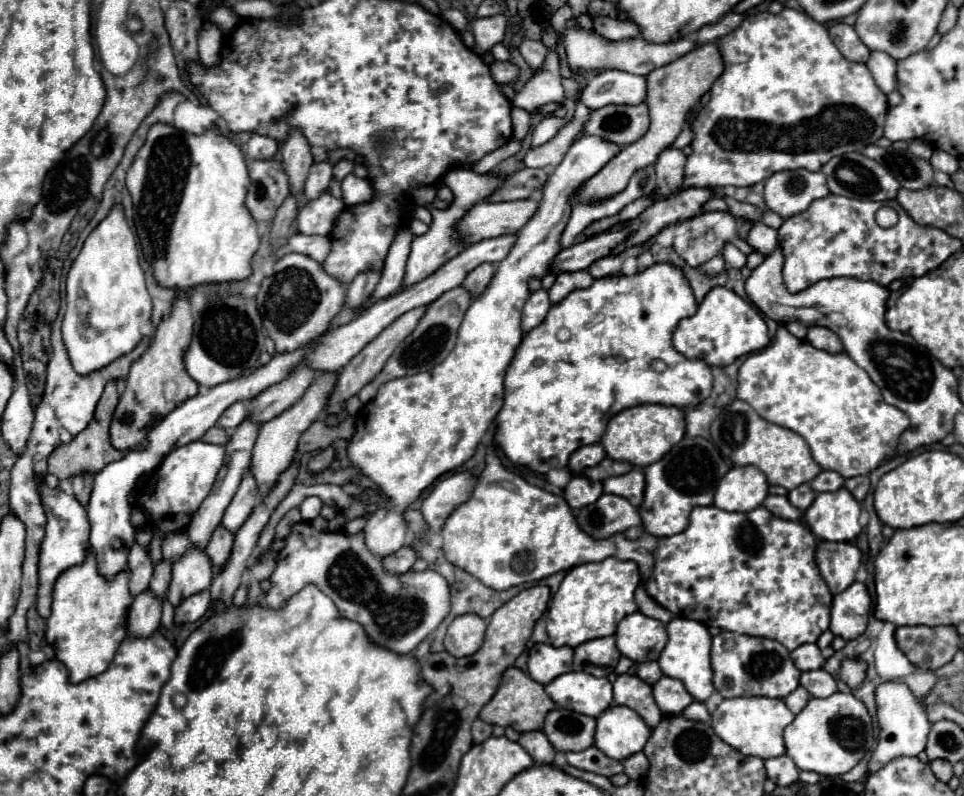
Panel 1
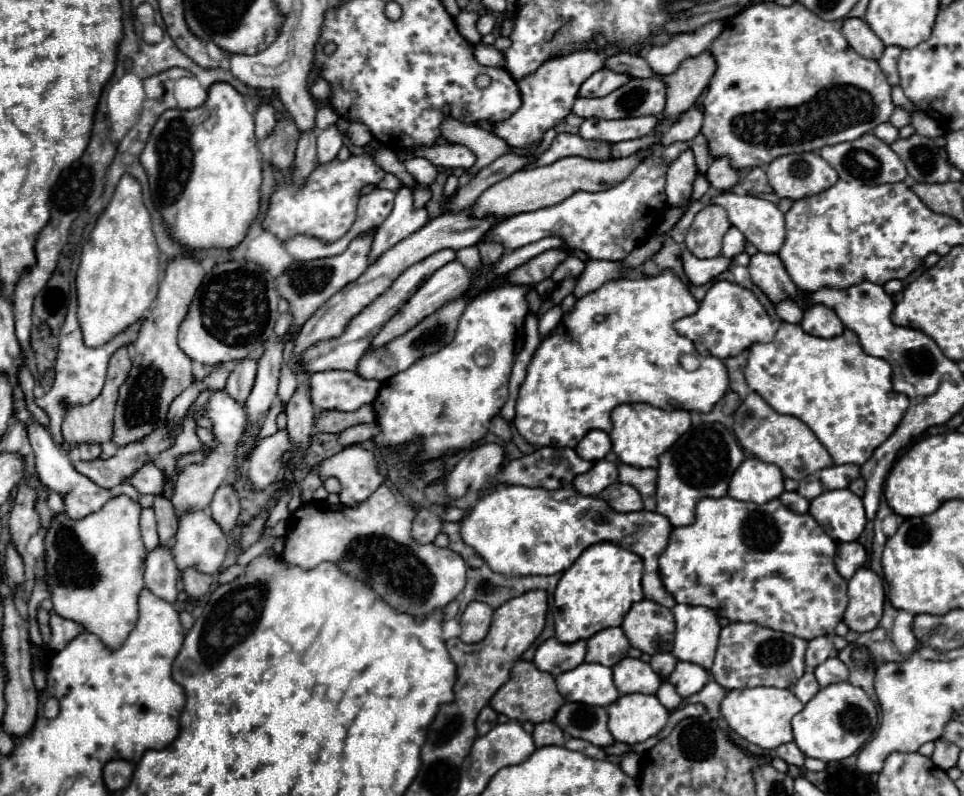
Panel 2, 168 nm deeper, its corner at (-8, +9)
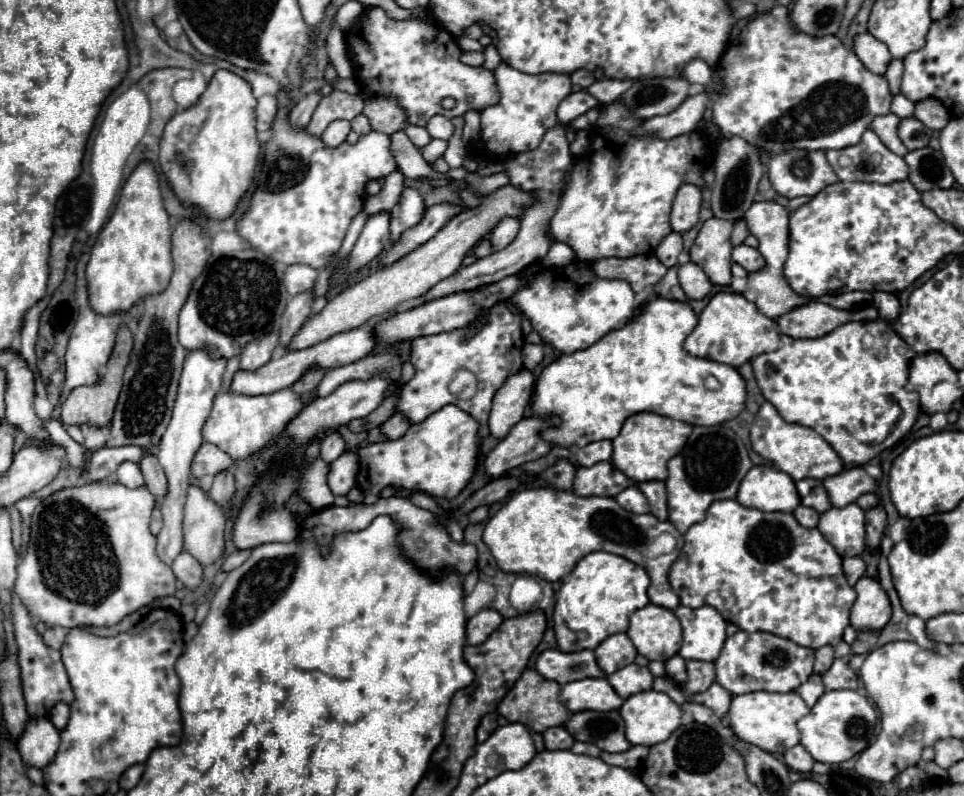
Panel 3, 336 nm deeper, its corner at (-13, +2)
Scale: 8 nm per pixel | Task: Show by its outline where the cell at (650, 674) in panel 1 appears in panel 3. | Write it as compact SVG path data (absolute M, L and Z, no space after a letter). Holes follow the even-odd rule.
M672 656L670 660L666 660L666 674L680 686L686 684L686 660L682 656Z

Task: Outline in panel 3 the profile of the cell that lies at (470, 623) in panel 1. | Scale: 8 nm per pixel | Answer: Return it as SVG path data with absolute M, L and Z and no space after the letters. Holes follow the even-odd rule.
M484 608L480 610L476 616L472 616L466 624L466 642L470 646L478 646L482 644L500 624L502 624L502 616L494 610L494 608Z

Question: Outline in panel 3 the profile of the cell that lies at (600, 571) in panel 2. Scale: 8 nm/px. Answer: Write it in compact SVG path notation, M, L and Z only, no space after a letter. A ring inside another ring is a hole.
M590 552L584 558L578 560L574 570L566 576L558 590L556 606L554 606L554 632L556 632L556 642L560 652L576 652L576 650L594 650L602 640L606 640L612 634L626 632L630 614L638 608L644 608L648 600L648 590L650 578L646 570L622 556L610 554L610 552Z

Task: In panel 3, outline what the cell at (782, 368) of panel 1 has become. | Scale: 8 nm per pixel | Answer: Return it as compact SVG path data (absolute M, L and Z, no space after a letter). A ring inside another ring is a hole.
M882 320L846 322L826 336L812 340L798 340L782 334L780 348L752 358L752 368L762 396L776 406L786 422L816 430L846 464L862 466L905 438L920 414L918 392L906 390L908 364L914 356L916 352L894 332L892 324Z

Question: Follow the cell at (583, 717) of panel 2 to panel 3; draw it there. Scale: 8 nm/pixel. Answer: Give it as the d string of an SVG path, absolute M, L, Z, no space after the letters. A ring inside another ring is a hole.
M618 710L578 712L566 730L580 742L592 742L606 752L626 752L632 744L626 740L626 726Z

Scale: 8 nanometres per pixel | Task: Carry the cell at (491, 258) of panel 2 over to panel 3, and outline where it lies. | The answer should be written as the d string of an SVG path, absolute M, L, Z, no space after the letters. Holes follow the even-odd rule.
M512 216L502 218L490 232L490 240L494 244L494 250L506 248L506 244L510 244L516 238L518 230L520 230L520 220L518 218L512 218Z

